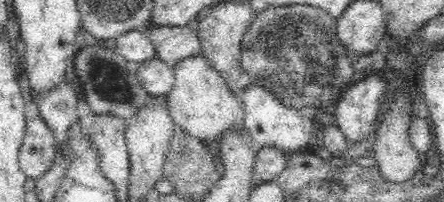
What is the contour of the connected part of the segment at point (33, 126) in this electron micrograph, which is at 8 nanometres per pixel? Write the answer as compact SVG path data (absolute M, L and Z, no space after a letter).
M24 104L25 135L19 148L18 161L26 178L36 179L46 173L57 158L57 147L47 124L38 115L37 108Z

